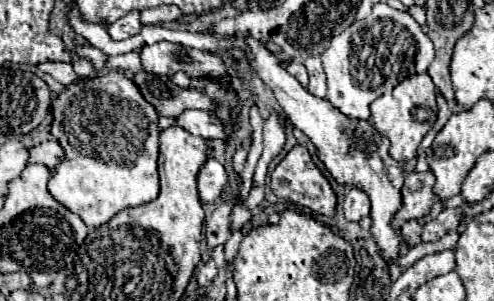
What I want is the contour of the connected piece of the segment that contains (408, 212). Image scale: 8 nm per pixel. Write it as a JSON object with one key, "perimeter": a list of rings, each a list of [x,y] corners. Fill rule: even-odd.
{"perimeter":[[[409,173],[403,185],[403,207],[395,213],[395,219],[409,221],[409,219],[423,219],[431,205],[433,205],[433,185],[435,175],[427,173]]]}

